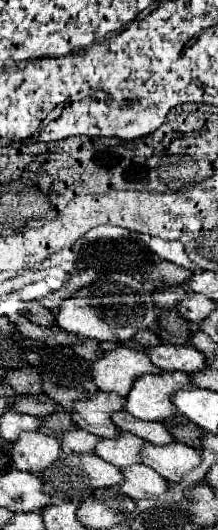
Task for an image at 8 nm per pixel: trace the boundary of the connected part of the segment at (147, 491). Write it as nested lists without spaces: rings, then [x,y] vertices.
[[[131,464],[127,468],[121,468],[121,472],[123,480],[119,484],[119,490],[133,500],[157,498],[167,490],[167,480],[145,464]]]

